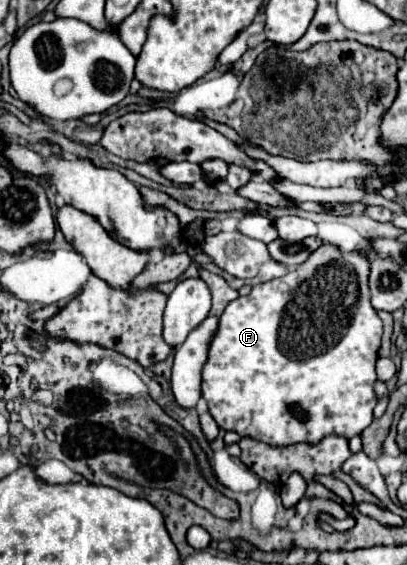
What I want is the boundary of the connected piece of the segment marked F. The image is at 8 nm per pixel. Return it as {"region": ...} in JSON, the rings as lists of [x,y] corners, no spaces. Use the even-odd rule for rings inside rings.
{"region":[[[321,246],[317,248],[305,264],[301,264],[297,270],[287,272],[283,278],[275,278],[263,284],[253,286],[249,296],[239,296],[233,300],[223,316],[219,318],[219,328],[213,334],[209,342],[209,356],[203,366],[203,398],[209,404],[209,414],[217,422],[217,426],[225,432],[237,432],[239,436],[249,436],[253,440],[261,440],[265,444],[273,446],[289,446],[289,444],[319,444],[325,436],[337,434],[351,440],[353,436],[359,436],[371,422],[373,422],[373,408],[377,404],[377,394],[373,390],[373,384],[377,382],[375,376],[375,360],[377,350],[381,346],[381,320],[375,312],[375,308],[369,302],[369,288],[367,288],[367,276],[369,276],[369,262],[367,256],[361,252],[341,252],[335,246]]]}

